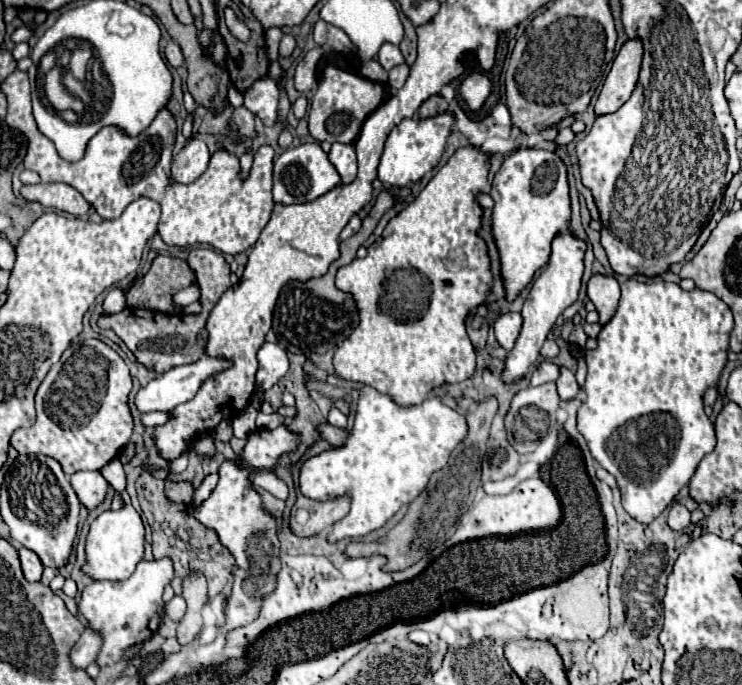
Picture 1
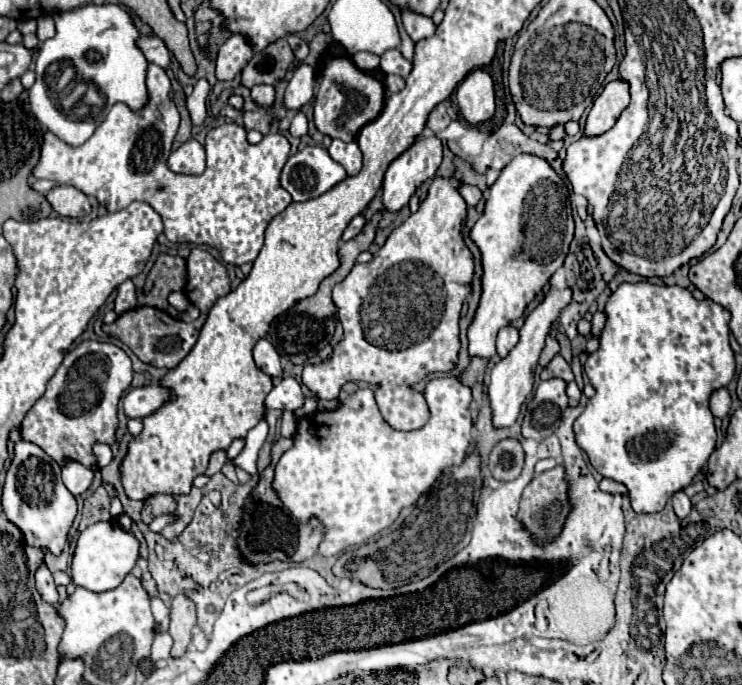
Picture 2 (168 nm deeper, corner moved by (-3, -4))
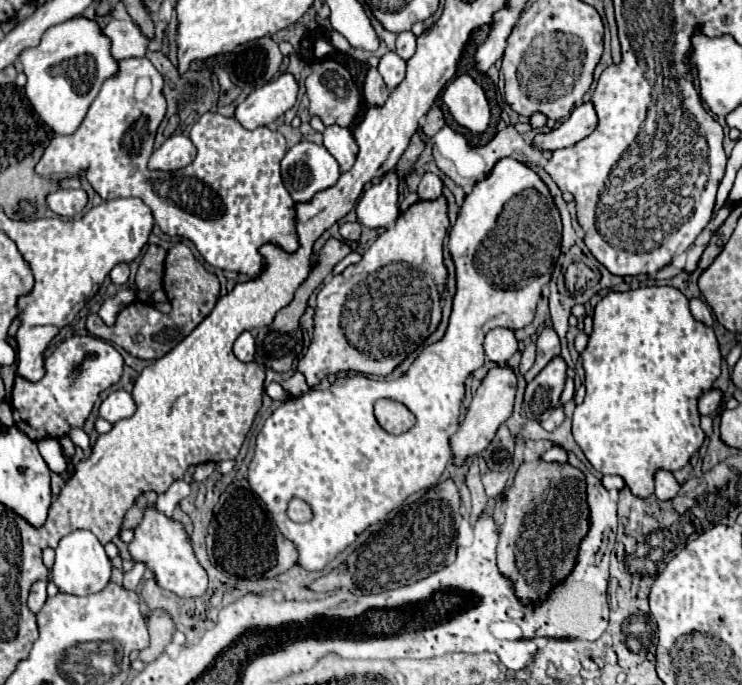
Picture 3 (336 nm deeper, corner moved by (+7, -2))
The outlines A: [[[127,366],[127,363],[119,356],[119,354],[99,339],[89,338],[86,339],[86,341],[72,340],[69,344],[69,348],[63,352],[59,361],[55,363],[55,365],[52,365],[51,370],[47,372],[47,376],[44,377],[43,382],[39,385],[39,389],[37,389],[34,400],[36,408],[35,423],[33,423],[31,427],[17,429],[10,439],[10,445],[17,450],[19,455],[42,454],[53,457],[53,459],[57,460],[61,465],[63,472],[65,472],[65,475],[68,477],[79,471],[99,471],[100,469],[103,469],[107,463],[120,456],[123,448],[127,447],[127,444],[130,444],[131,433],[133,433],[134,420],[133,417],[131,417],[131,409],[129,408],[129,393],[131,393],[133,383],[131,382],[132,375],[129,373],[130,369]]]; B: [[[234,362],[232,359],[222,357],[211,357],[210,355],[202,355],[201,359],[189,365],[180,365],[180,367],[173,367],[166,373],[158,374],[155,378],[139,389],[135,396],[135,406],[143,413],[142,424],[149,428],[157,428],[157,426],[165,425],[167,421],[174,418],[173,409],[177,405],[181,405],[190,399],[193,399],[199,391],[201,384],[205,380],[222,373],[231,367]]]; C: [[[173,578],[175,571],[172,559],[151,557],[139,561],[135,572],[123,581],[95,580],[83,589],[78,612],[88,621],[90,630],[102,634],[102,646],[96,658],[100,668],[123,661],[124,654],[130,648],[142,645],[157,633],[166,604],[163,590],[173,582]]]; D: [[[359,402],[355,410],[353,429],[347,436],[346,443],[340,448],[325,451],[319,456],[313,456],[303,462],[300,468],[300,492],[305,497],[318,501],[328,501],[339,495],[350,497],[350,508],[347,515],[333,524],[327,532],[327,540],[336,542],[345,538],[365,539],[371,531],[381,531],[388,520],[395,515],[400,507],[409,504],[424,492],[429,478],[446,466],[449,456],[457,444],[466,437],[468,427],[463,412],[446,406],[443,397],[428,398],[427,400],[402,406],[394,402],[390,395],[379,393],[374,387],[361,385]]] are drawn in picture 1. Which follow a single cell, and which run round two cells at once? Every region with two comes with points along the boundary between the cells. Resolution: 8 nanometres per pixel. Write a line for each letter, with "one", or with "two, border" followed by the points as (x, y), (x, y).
A: one
B: two, border (171, 412), (154, 410), (143, 414)
C: one
D: one

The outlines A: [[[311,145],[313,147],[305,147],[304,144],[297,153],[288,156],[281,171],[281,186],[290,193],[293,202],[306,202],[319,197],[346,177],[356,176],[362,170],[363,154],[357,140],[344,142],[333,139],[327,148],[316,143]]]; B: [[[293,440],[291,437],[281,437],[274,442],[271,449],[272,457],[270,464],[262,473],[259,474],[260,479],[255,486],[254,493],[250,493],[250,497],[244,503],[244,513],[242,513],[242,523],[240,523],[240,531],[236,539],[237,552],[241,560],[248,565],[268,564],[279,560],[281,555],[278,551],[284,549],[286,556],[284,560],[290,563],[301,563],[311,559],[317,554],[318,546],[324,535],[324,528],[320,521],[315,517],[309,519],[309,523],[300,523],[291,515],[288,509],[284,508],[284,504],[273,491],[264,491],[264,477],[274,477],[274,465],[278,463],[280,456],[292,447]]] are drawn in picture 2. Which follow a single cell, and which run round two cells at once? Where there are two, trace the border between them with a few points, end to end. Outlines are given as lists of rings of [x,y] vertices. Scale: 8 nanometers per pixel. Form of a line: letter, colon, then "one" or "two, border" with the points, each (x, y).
A: two, border (327, 148), (328, 153), (349, 175)
B: one

